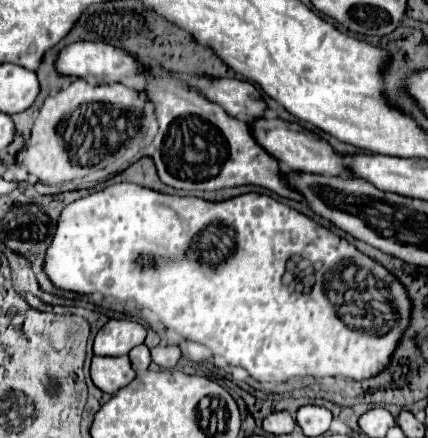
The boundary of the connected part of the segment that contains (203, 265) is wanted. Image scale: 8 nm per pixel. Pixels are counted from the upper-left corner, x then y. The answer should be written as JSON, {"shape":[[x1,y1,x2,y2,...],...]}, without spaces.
{"shape":[[122,182,122,184,112,184,112,186,102,188,102,190,96,190,96,192,88,194,86,198,80,198,74,204,68,204,62,210,54,240,52,240,52,244,48,248,48,254,46,254,46,274,62,290,72,290,72,292,78,292,78,294,98,292,104,298,114,298,114,300,120,300,120,302,134,300,142,310,154,312,164,328,170,328,170,330,182,334,186,340,204,344,206,348,212,350,214,356,224,358,232,366,246,368,250,372,250,376,258,382,286,382,294,376,344,376,344,378,364,380,364,378,370,378,370,376,378,374,388,364,404,328,408,326,412,304,410,304,410,298,404,292,402,284,396,278,392,278,392,276,386,278,382,274,380,280,388,282,390,300,380,302,378,310,376,310,376,306,374,306,376,298,372,298,370,302,366,302,366,316,362,314,362,320,368,320,368,328,362,330,362,328,350,326,348,322,344,322,340,318,340,314,336,312,336,306,330,302,330,298,326,294,326,288,324,288,326,274,342,260,352,260,356,266,364,266,364,256,348,240,338,238,330,230,312,222,308,216,296,212,294,208,288,208,286,204,276,202,270,196,248,192,248,194,242,194,242,196,234,196,230,200,210,202,210,200,194,198,194,196,170,196,170,194,154,192,154,190,144,188,140,184]]}

